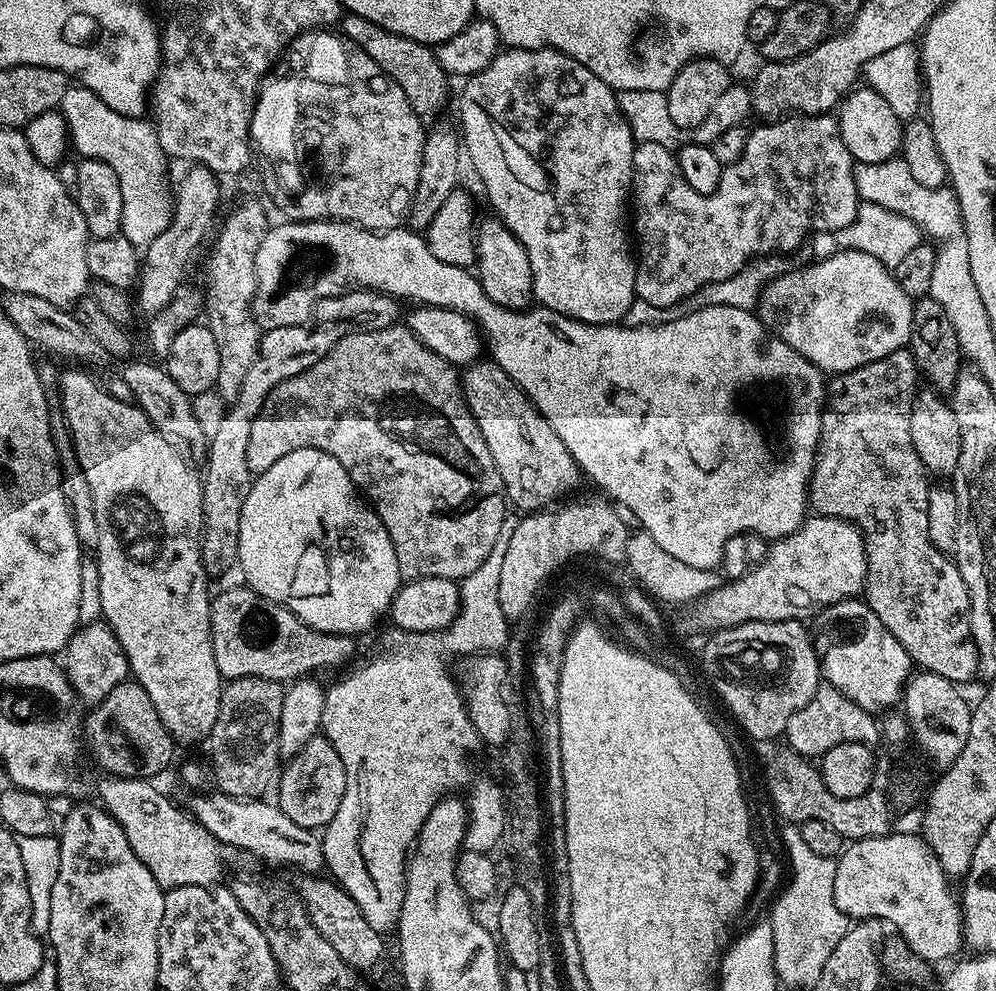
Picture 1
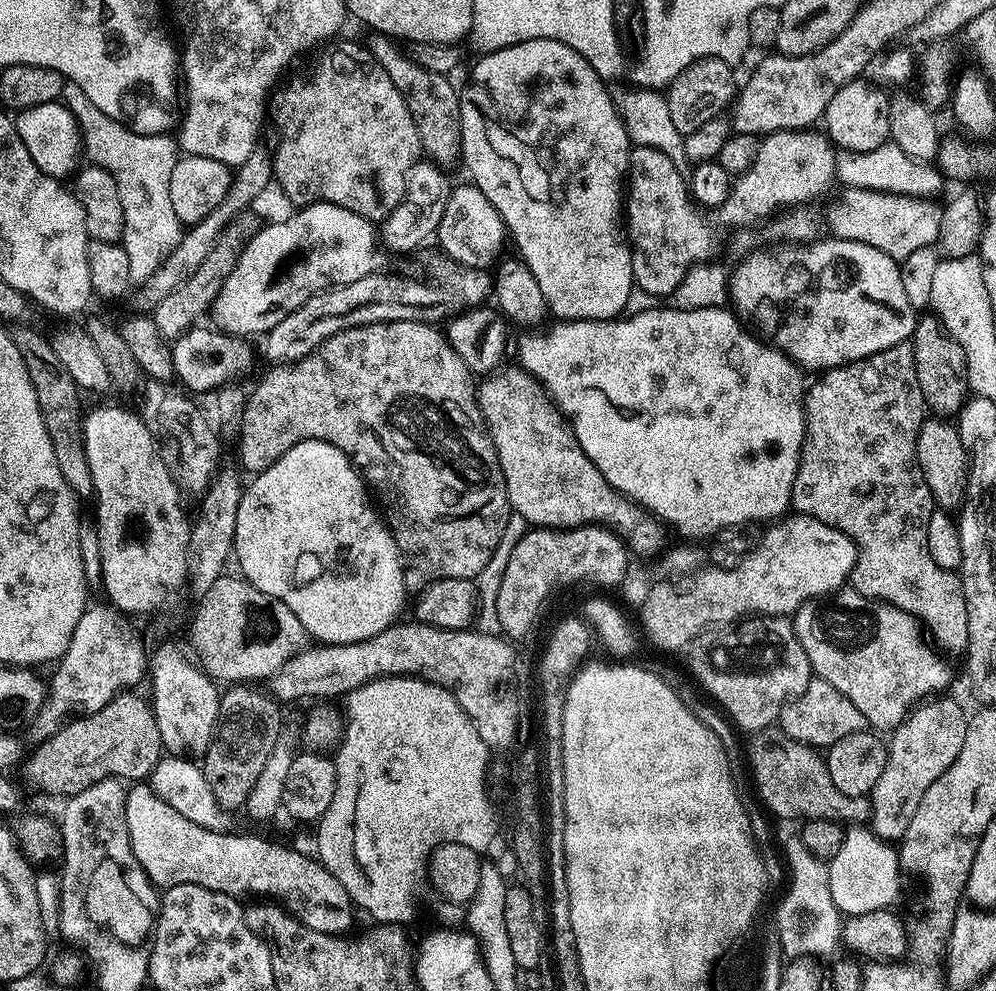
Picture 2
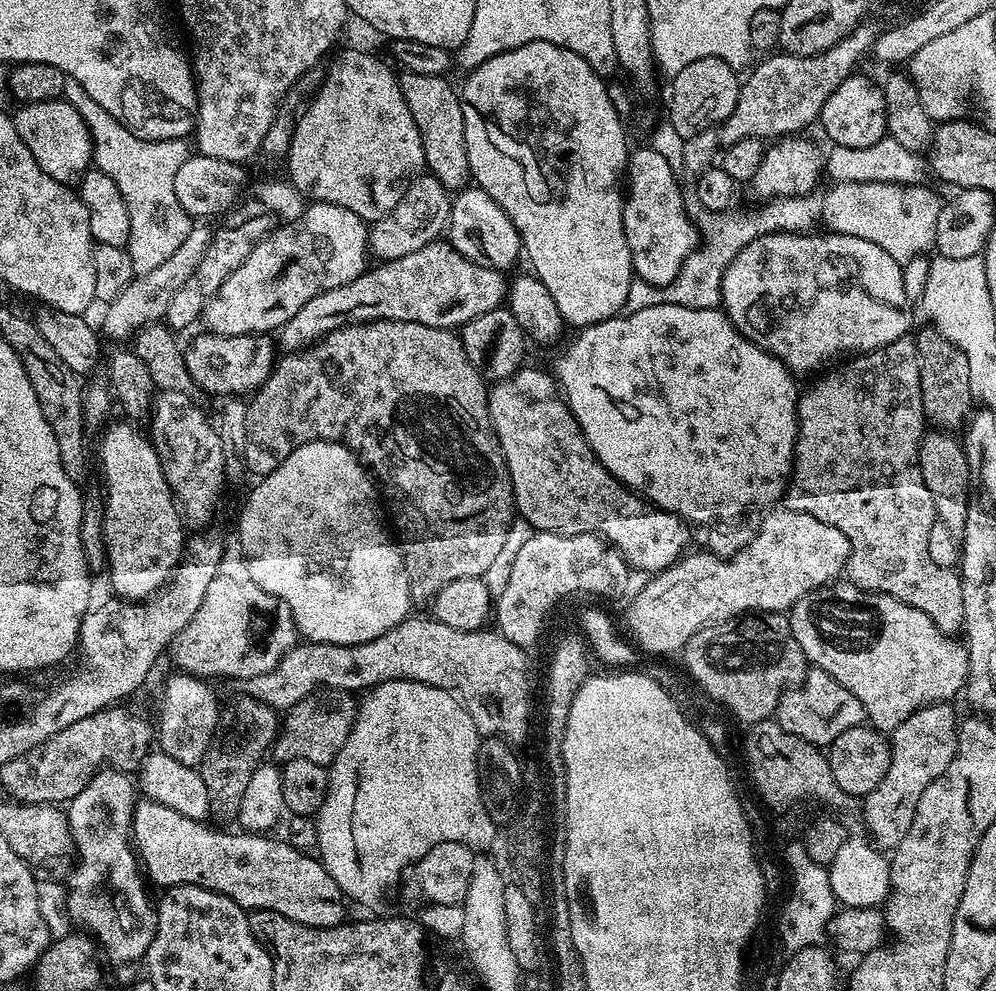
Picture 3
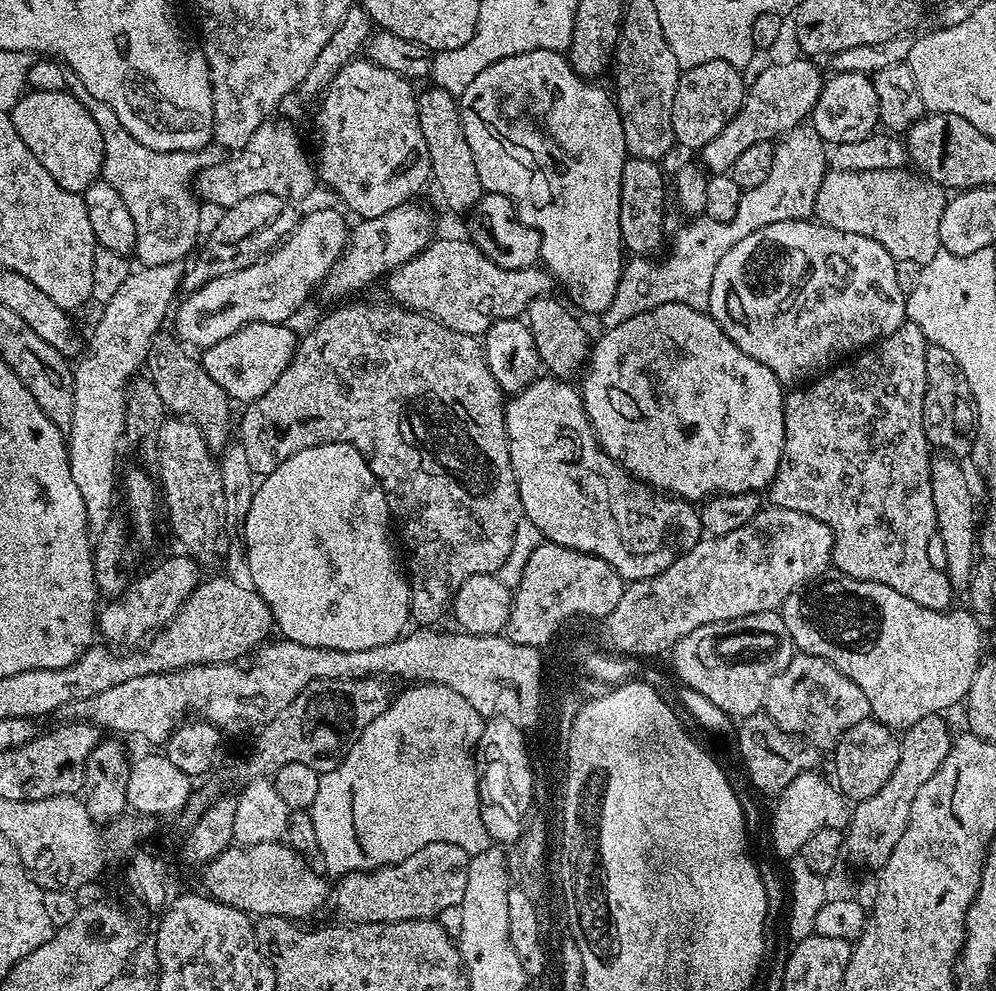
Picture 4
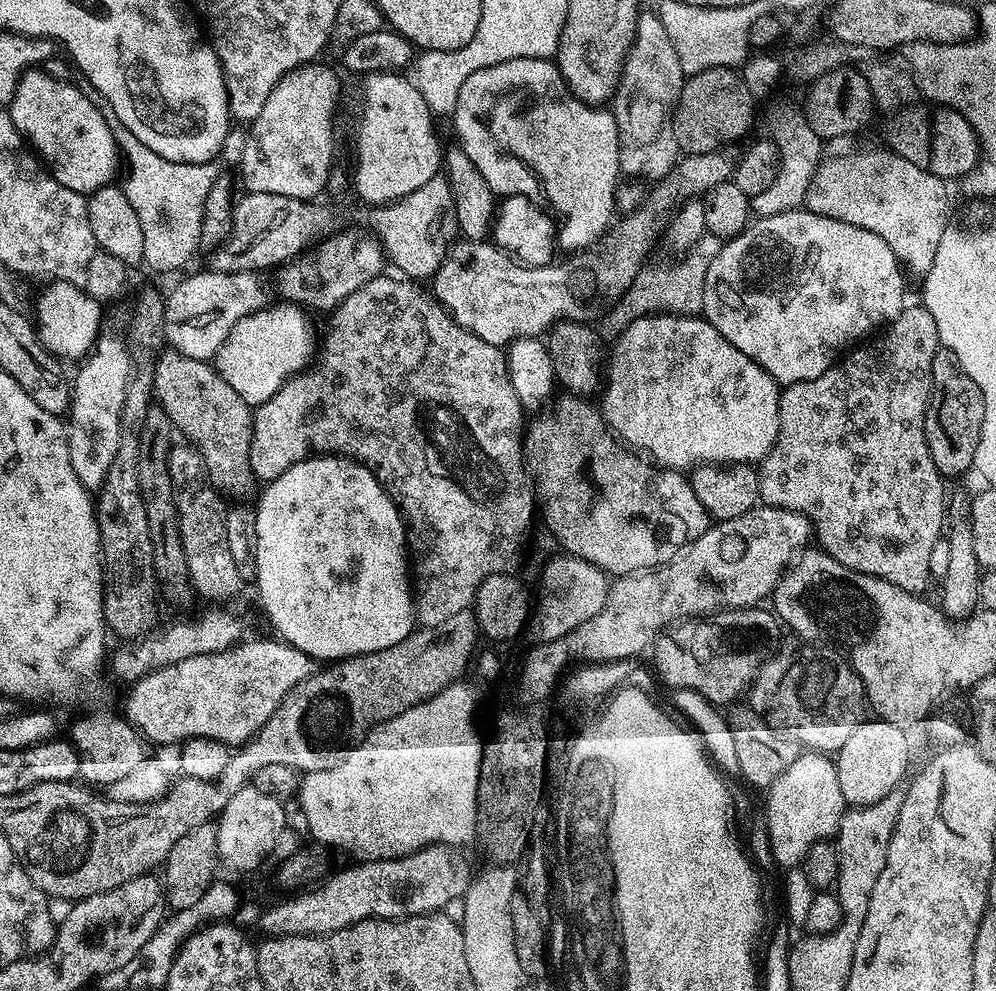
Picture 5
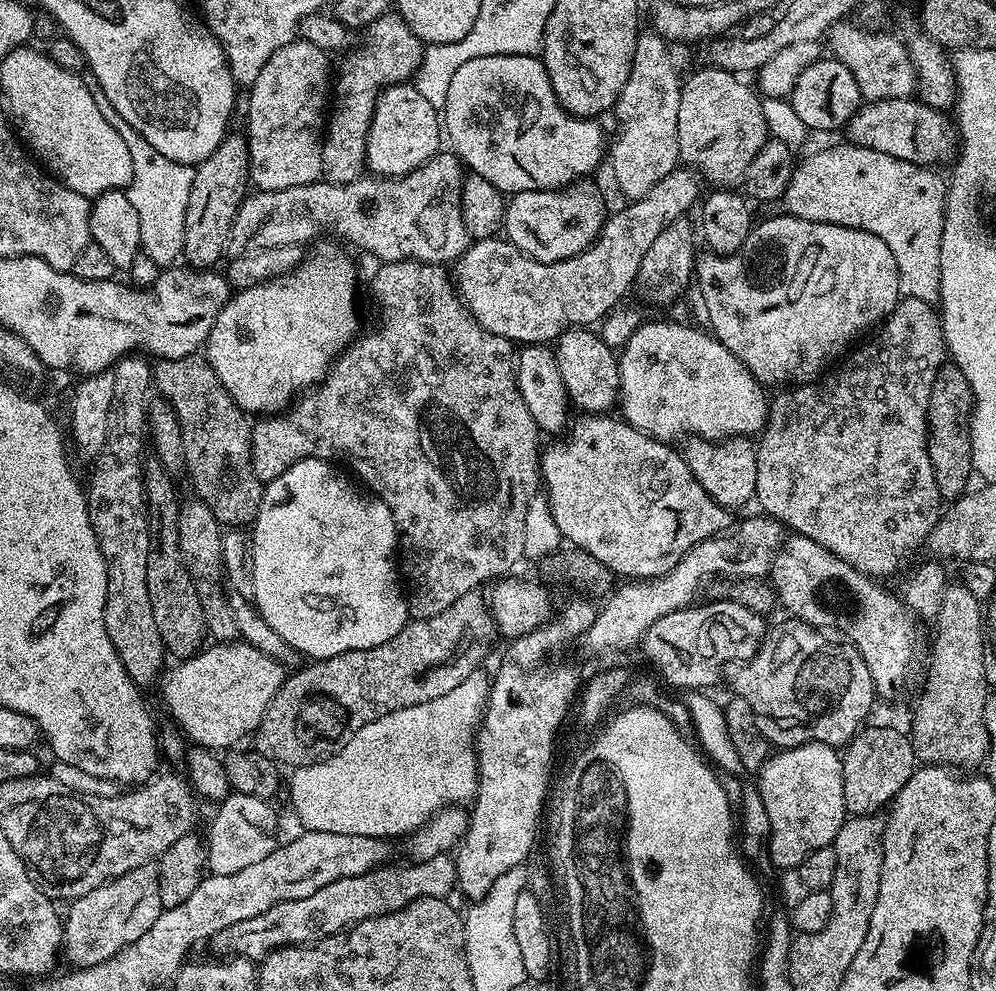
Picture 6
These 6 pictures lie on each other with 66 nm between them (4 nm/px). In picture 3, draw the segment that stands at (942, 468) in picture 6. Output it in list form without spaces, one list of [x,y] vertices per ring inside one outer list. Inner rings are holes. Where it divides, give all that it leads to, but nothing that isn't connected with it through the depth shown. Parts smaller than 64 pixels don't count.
[[[924,326],[920,333],[915,333],[914,339],[920,351],[920,381],[922,382],[922,406],[924,419],[933,429],[955,433],[956,428],[963,429],[970,419],[974,408],[972,391],[970,390],[970,362],[966,362],[966,354],[954,346],[954,342],[946,339],[942,333],[931,326]]]

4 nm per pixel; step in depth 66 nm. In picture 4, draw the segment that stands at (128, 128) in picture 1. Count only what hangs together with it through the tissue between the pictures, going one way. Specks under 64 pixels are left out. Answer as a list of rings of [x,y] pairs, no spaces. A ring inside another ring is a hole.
[[[73,79],[70,91],[73,96],[79,98],[82,106],[86,106],[86,110],[90,110],[90,118],[94,118],[94,122],[98,122],[98,130],[102,130],[104,164],[100,167],[100,176],[106,182],[110,182],[110,186],[114,186],[114,190],[118,190],[122,202],[126,202],[131,216],[134,217],[135,259],[140,259],[139,263],[143,267],[162,266],[164,263],[183,261],[184,255],[188,251],[189,255],[197,247],[198,237],[201,235],[199,208],[201,205],[190,185],[201,168],[214,166],[215,163],[221,163],[226,159],[225,148],[221,144],[213,142],[200,149],[199,152],[155,152],[150,150],[150,146],[142,146],[142,142],[138,142],[138,138],[131,136],[126,130],[126,126],[122,126],[122,122],[118,122],[118,114],[114,114],[112,107],[106,102],[98,102],[98,98],[94,98],[94,94],[90,94],[90,90],[86,90],[86,86],[82,86],[82,82]]]

